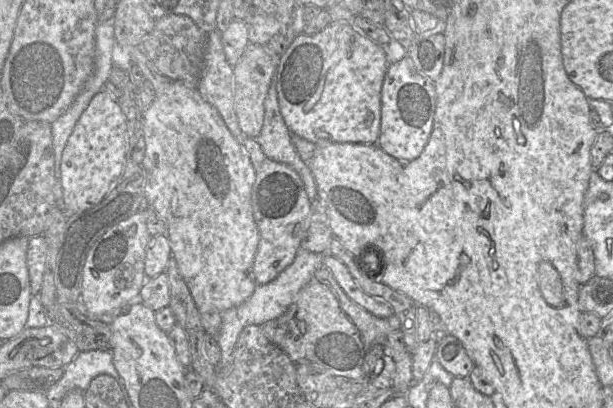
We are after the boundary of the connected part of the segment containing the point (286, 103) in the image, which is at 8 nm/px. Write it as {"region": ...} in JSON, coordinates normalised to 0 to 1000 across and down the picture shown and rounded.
{"region":[[[546,54],[511,88],[486,86],[468,123],[457,137],[449,181],[450,223],[458,282],[476,331],[493,336],[512,353],[527,350],[589,350],[615,353],[620,328],[622,297],[622,213],[633,162],[625,118],[574,66],[573,54]]]}

